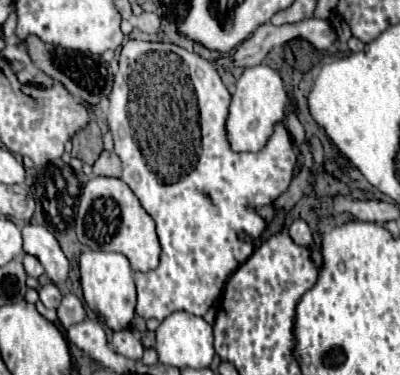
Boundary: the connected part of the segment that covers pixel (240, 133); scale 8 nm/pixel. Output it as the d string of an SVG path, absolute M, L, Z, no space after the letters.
M258 64L250 66L242 72L236 82L236 90L232 94L232 102L228 108L226 120L226 138L234 152L258 152L266 146L274 126L286 118L288 96L284 92L282 78L272 68Z

